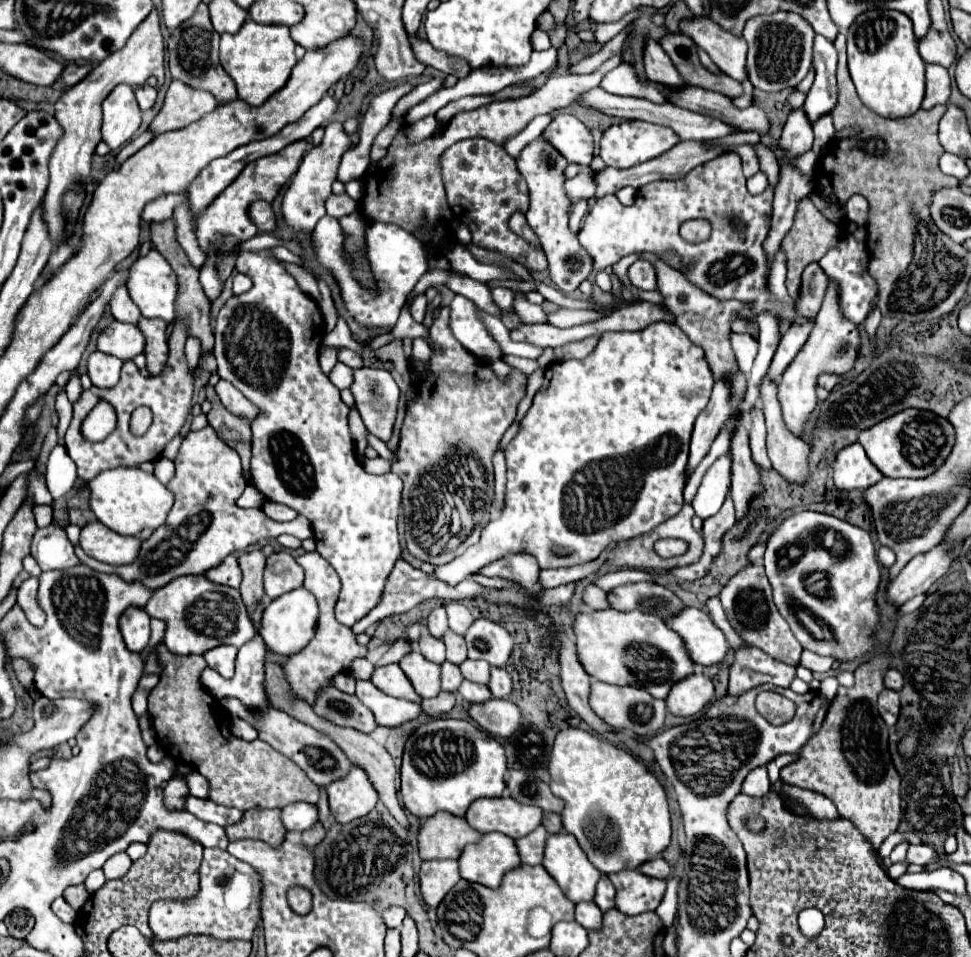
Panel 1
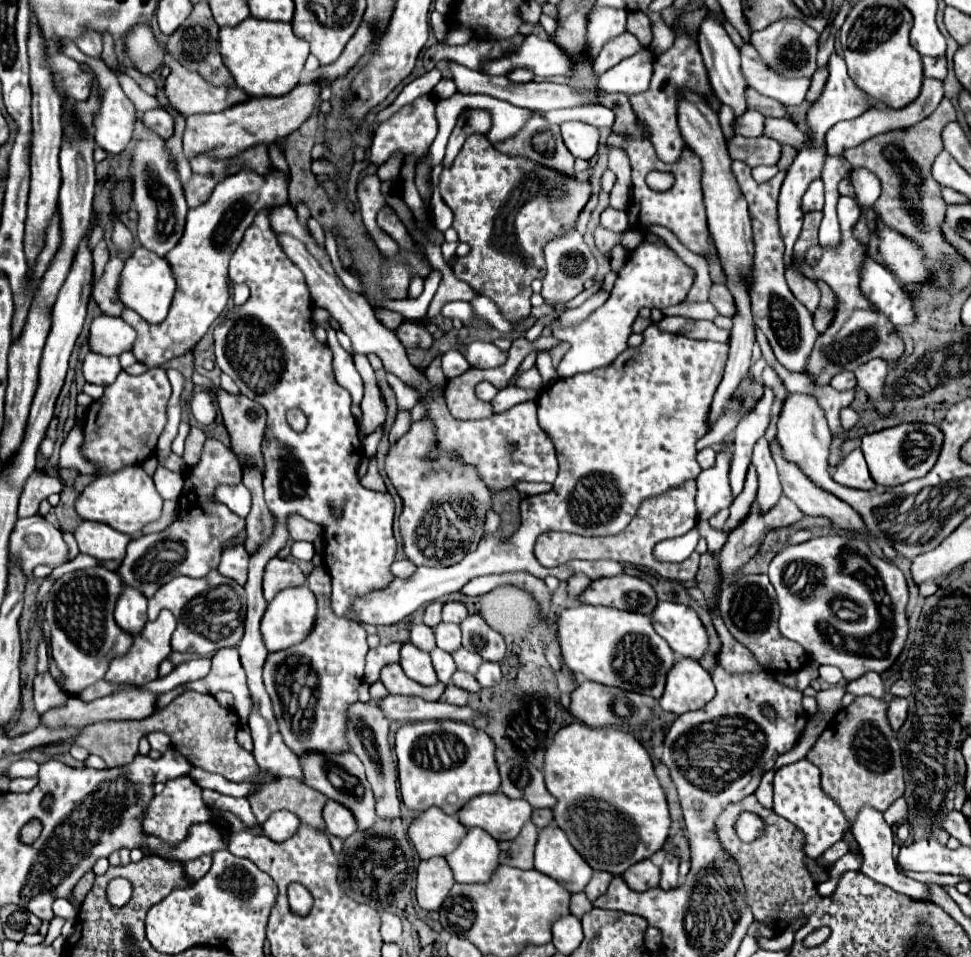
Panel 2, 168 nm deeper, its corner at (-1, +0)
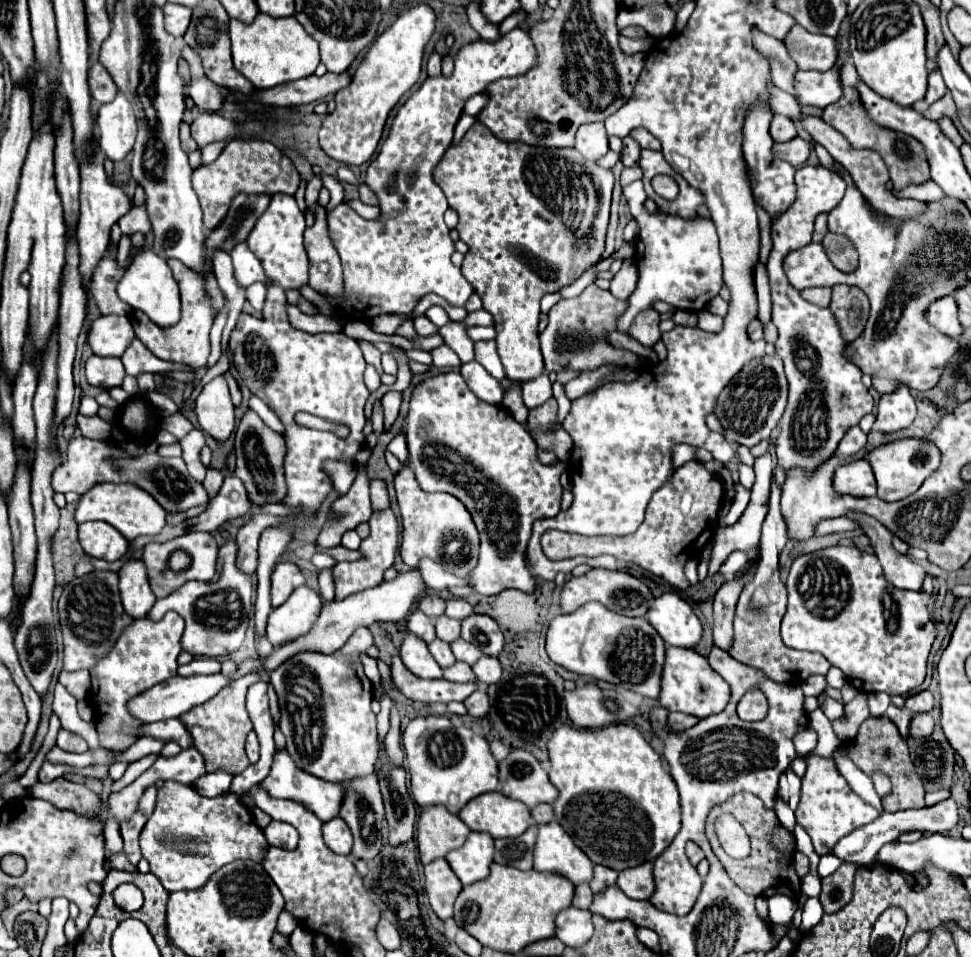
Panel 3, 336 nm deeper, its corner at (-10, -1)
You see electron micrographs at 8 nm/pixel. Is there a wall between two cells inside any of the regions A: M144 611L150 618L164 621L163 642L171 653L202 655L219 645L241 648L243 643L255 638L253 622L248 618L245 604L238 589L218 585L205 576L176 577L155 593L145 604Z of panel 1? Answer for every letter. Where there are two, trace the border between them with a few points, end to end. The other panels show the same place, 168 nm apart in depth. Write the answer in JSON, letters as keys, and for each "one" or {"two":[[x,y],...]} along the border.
{"A":"one"}

